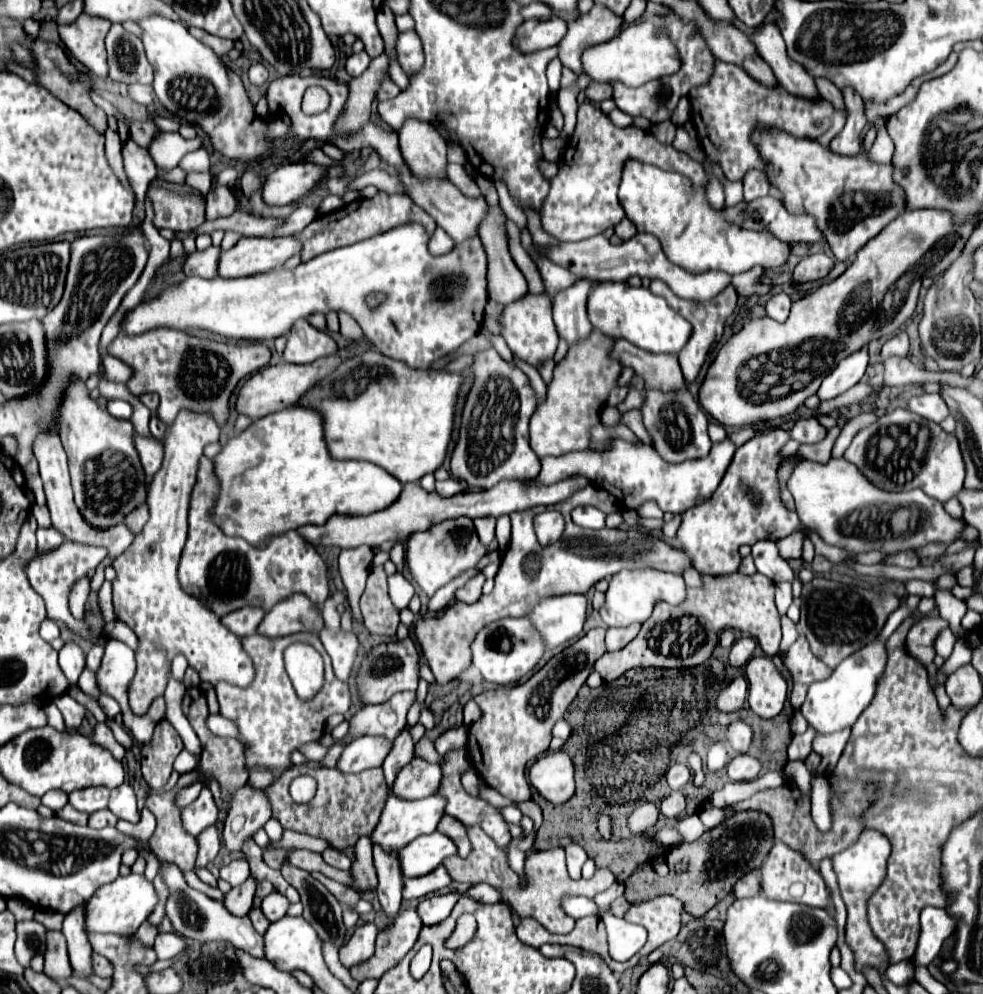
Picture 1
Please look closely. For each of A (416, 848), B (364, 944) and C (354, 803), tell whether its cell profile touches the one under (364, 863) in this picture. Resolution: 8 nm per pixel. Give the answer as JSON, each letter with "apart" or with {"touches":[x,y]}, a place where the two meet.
{"A":"apart","B":"apart","C":{"touches":[361,835]}}

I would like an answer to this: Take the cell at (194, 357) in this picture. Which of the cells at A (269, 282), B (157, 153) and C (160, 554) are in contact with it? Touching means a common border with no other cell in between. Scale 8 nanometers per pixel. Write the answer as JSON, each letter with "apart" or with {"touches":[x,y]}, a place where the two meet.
{"A":{"touches":[154,328]},"B":"apart","C":{"touches":[196,414]}}

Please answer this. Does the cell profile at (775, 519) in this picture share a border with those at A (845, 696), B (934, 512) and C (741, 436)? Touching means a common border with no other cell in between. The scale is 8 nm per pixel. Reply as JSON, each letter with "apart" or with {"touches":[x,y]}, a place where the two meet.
{"A":"apart","B":{"touches":[823,539]},"C":{"touches":[748,439]}}

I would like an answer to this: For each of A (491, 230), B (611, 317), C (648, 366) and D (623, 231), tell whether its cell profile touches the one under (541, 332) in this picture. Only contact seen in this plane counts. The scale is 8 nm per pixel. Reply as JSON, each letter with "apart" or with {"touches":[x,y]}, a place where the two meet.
{"A":{"touches":[517,300]},"B":"apart","C":"apart","D":"apart"}

